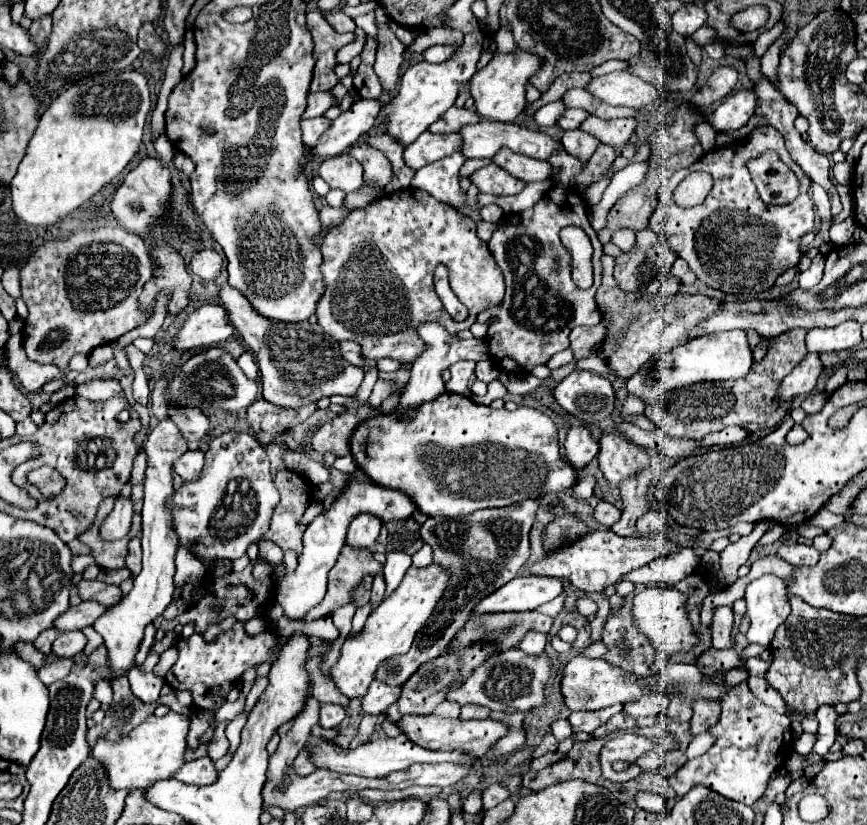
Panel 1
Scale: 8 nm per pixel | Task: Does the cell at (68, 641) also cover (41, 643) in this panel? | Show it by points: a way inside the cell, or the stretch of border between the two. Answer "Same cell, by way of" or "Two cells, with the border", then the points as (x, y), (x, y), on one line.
Two cells, with the border (53, 656), (52, 644), (56, 641), (56, 638), (60, 636), (61, 632)

